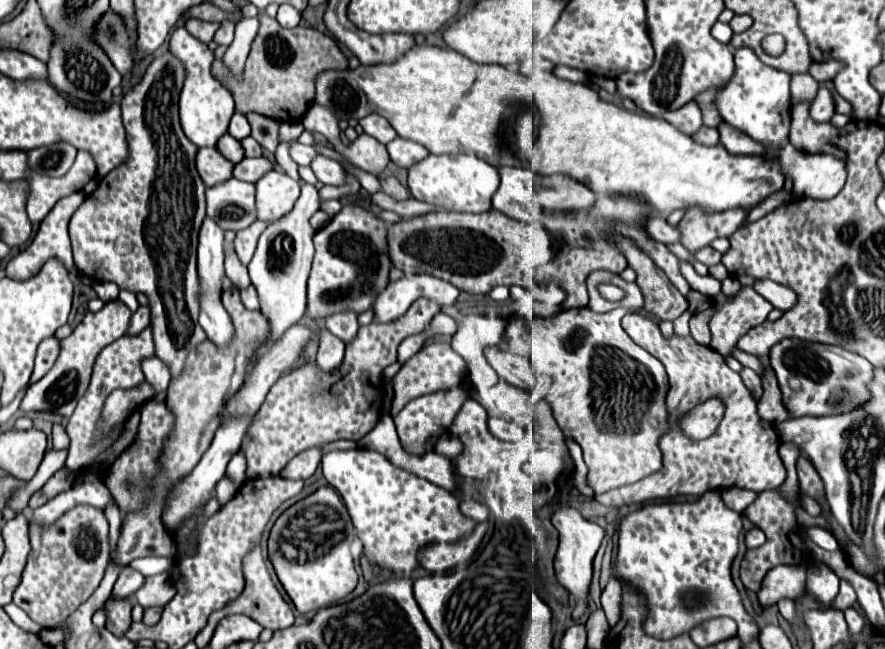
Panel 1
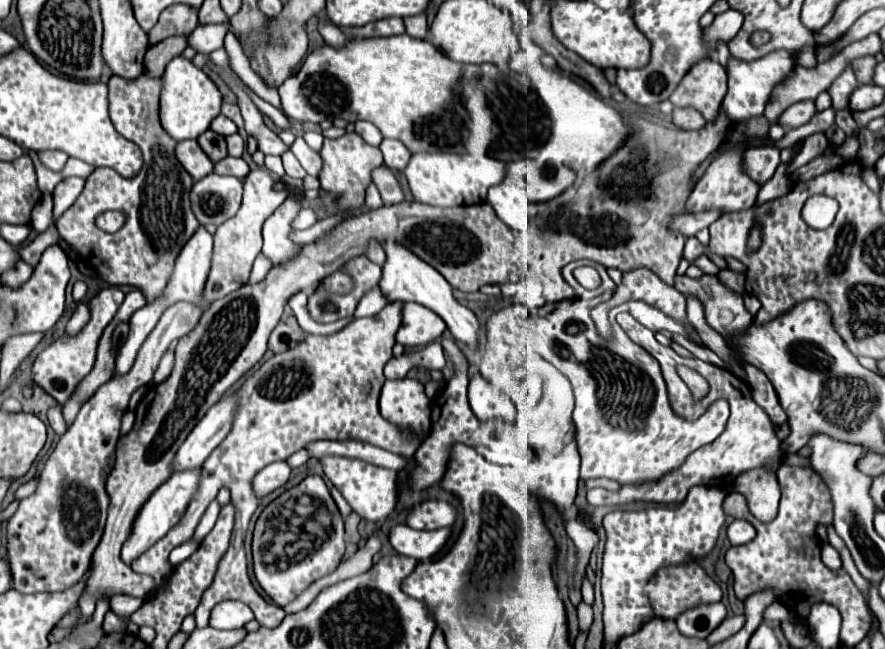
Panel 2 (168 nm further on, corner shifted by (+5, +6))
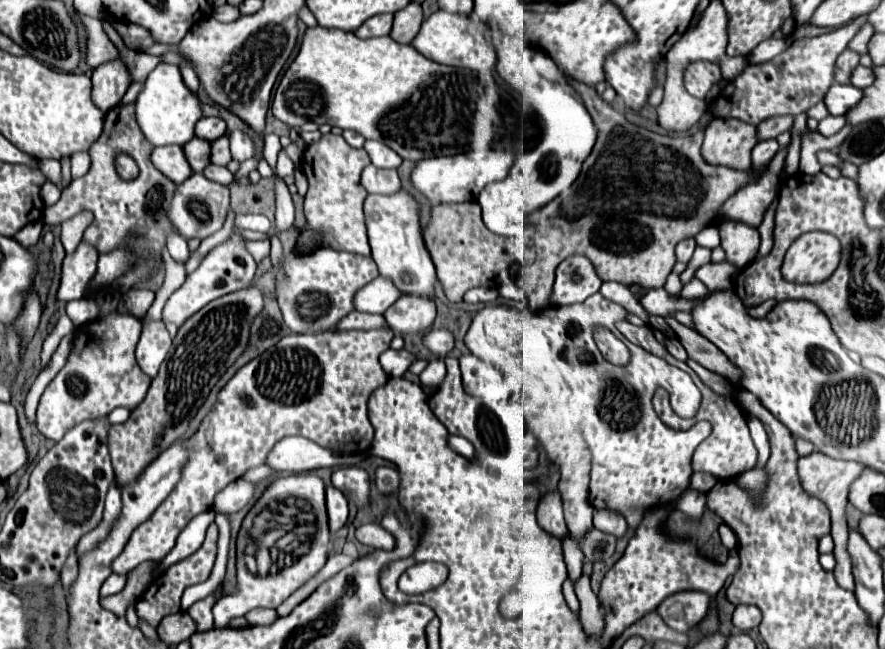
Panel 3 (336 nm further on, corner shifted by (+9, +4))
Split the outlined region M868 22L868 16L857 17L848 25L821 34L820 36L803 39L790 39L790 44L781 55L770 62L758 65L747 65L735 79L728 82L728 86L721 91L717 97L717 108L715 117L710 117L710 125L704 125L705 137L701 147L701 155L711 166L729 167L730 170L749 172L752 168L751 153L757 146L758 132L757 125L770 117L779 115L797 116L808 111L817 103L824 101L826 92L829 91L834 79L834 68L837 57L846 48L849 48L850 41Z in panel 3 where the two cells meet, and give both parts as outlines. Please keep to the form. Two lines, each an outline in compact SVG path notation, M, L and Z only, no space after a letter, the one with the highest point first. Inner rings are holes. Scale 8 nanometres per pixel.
M868 16L857 17L848 25L821 34L820 36L803 39L790 39L790 44L781 55L770 62L758 65L747 65L735 79L717 97L716 116L735 117L758 125L761 121L779 115L797 116L808 111L817 103L824 101L834 79L834 68L837 57L850 41L868 22Z
M710 117L710 125L704 125L705 137L701 155L711 166L729 167L730 170L749 172L752 168L751 153L757 146L757 126L735 117Z

